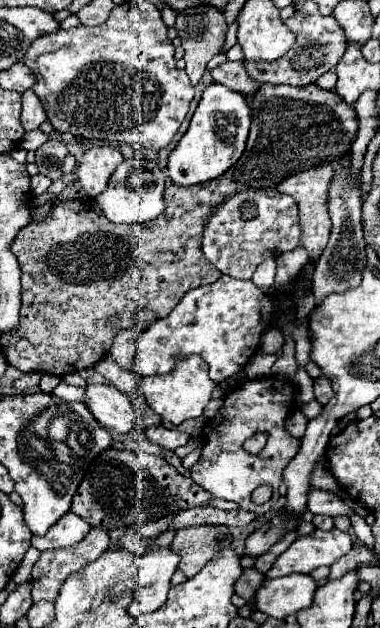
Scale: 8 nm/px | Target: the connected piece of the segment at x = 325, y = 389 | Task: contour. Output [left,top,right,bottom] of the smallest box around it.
[314,376,334,404]

